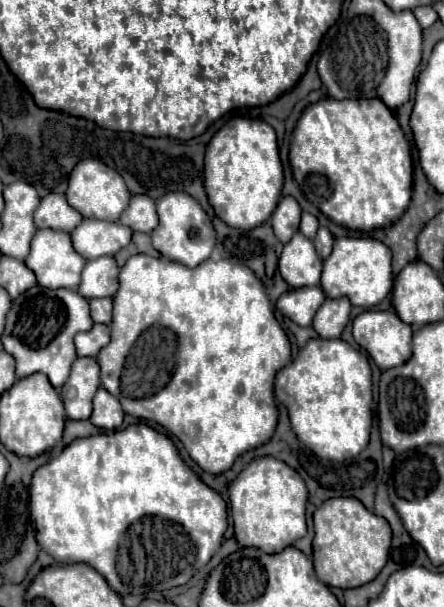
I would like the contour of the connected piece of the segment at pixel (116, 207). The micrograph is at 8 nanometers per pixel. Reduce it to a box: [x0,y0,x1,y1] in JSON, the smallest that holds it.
[65,158,131,222]

